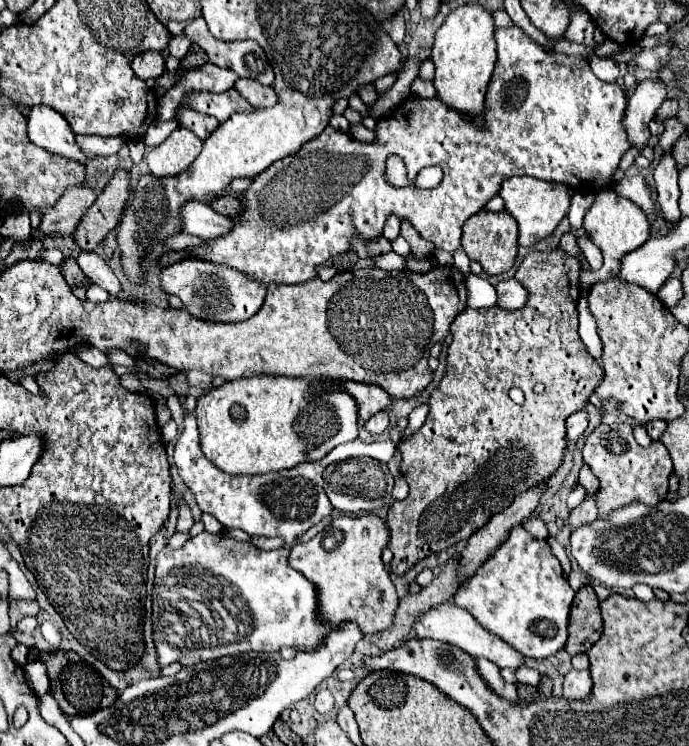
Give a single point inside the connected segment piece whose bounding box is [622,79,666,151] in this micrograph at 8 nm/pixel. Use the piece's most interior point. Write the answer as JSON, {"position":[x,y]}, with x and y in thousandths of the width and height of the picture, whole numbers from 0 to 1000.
{"position":[932,139]}

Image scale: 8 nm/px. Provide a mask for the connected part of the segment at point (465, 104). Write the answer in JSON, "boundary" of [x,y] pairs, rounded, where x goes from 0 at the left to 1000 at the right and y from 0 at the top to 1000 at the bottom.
{"boundary":[[[671,7],[659,12],[642,36],[633,42],[627,82],[633,87],[630,114],[636,130],[656,146],[676,151],[682,160],[700,168],[700,146],[705,117],[720,84],[720,55],[717,55],[717,25],[714,17],[700,7]]]}

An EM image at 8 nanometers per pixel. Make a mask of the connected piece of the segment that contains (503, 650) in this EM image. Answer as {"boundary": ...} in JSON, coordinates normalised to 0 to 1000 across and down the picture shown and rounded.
{"boundary":[[[647,806],[647,808],[639,808],[627,816],[621,816],[618,822],[610,824],[610,830],[598,838],[601,846],[604,846],[604,854],[607,857],[615,857],[615,854],[624,854],[624,857],[636,857],[636,859],[647,859],[647,862],[656,862],[662,867],[668,867],[671,873],[679,873],[685,881],[705,881],[711,883],[714,889],[720,889],[726,897],[731,894],[743,894],[743,897],[752,897],[758,894],[758,878],[740,867],[737,862],[726,859],[723,851],[705,846],[676,816],[659,811],[656,806]]]}

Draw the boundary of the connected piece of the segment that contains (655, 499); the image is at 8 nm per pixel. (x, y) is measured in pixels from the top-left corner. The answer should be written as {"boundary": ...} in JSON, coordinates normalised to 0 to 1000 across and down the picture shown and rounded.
{"boundary":[[[874,567],[851,586],[845,610],[848,621],[871,642],[871,658],[865,664],[871,690],[882,690],[882,685],[891,685],[894,680],[903,680],[906,674],[917,674],[923,669],[932,669],[932,674],[940,674],[943,680],[964,672],[970,661],[970,637],[975,631],[975,618],[970,602],[958,591],[946,594],[943,599],[929,599],[917,583],[914,570]]]}

